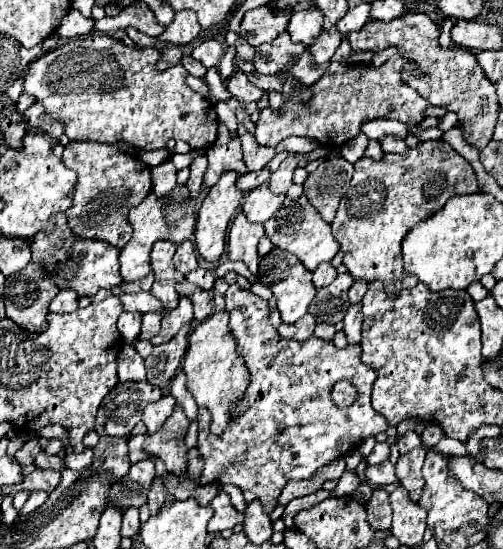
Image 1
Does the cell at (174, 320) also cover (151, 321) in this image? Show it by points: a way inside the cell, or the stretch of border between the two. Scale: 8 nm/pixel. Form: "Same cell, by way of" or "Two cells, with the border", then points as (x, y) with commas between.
Two cells, with the border (150, 340), (153, 337), (155, 337), (157, 333), (159, 333), (161, 323), (164, 317), (164, 312)

